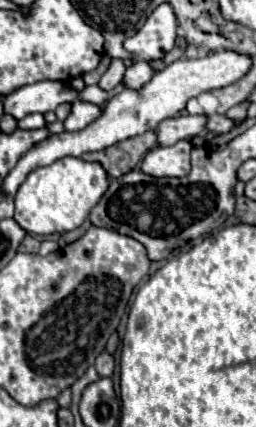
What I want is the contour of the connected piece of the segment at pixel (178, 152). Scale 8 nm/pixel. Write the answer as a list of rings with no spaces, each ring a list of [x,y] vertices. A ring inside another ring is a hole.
[[[178,141],[170,147],[152,149],[140,169],[152,177],[186,177],[190,173],[190,141]]]

